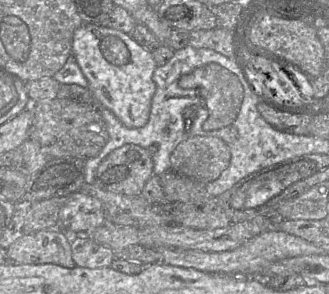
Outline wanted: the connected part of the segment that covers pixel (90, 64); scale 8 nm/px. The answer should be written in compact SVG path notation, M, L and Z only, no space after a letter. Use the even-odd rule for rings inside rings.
M83 23L74 32L72 55L99 104L109 109L127 127L140 128L147 124L156 90L153 73L157 64L152 52L121 31L98 24Z

